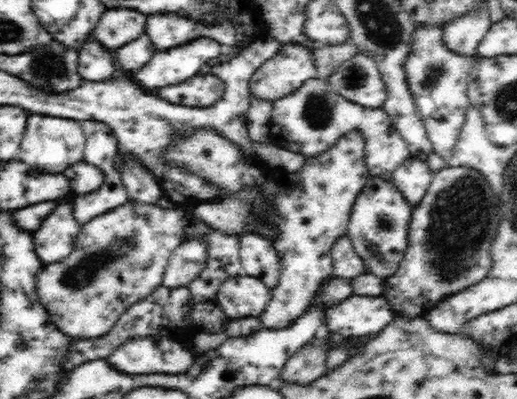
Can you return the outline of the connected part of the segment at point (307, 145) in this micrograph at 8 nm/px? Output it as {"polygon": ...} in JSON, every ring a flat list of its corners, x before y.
{"polygon":[[310,79,304,81,304,84,291,95,281,97,271,101,273,105,270,133,268,143,273,146,288,149,294,153,301,153,306,156,315,156,319,153,326,152,338,143,342,137,345,137,350,132,356,132,361,135,364,143,364,153,367,163,367,171,374,177,391,179,394,170,408,157,411,153,408,144,398,130,394,127,392,118,386,113,382,107,380,108,364,108,363,105,355,104,353,101,348,101,345,97,339,96,328,85,326,79]]}

